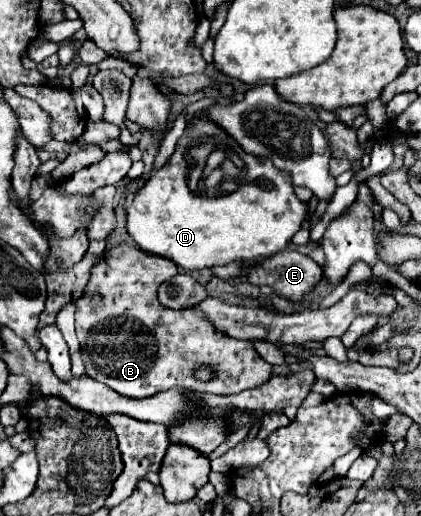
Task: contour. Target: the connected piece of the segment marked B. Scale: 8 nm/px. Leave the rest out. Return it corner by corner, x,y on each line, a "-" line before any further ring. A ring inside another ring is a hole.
121,244
103,252
103,258
91,268
91,278
85,286
83,296
75,302
75,328
81,342
81,356
87,368
87,376
129,398
147,398
173,386
211,394
237,394
247,388
265,384
265,380
269,380
271,376
271,364
267,364
255,352
251,342
235,340
225,332
217,332
201,310
171,310
159,304
157,288
161,286
161,282
173,278
175,274
179,274
177,264
161,256
149,256
135,246
-
197,366
211,368
217,378
199,382
195,378

